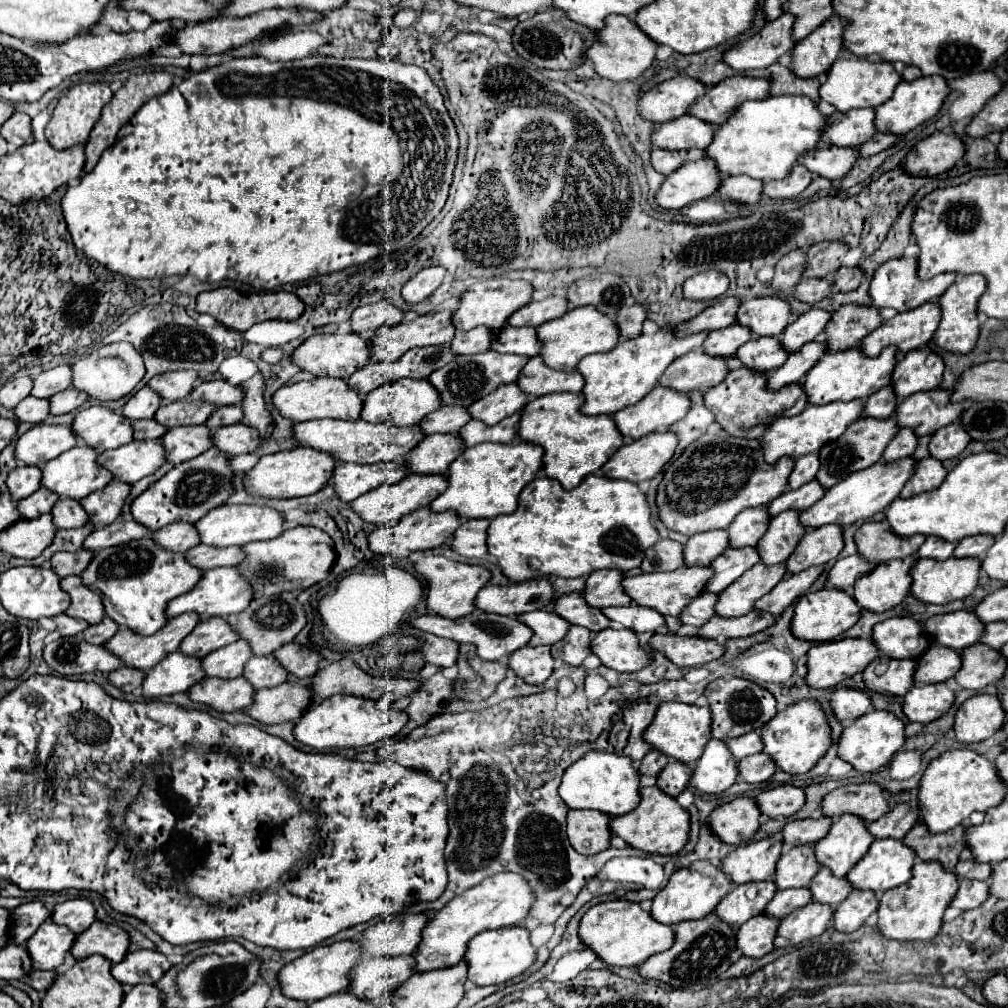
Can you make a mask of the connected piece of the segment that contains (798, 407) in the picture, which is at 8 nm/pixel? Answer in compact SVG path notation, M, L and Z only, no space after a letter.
M732 364L732 370L726 380L704 394L704 404L728 434L740 436L754 428L754 438L760 438L772 420L780 416L800 414L808 406L808 398L802 390L802 384L794 382L780 390L768 390L766 374L754 374L754 370L746 370L746 366L742 364Z

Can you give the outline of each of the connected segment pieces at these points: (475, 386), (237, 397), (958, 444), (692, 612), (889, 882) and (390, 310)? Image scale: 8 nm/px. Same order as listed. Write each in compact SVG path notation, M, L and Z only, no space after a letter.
M490 350L490 352L474 354L474 356L458 356L450 364L436 370L428 380L440 392L442 404L470 406L478 398L484 398L486 394L490 394L496 386L506 384L506 382L516 382L518 374L522 372L522 366L526 366L526 362L528 362L528 358L514 356L514 354L498 354L498 352Z
M214 380L214 382L202 382L198 384L190 398L194 400L204 400L204 402L214 402L218 406L226 404L240 404L242 402L242 388L234 386L226 380Z
M954 422L950 426L940 428L932 440L930 440L930 456L936 460L950 460L956 458L970 442L970 434L966 434L966 428L962 426L962 422Z
M702 592L698 598L692 600L692 604L680 614L682 624L692 624L696 628L704 626L714 614L714 606L718 602L718 594L714 592Z
M880 838L872 842L868 854L858 862L858 866L846 874L846 880L852 882L854 888L882 894L910 880L914 860L914 850L902 846L902 840Z
M380 300L376 304L356 308L350 320L352 320L352 330L354 332L370 334L372 328L378 330L384 324L398 324L398 322L402 322L404 316L406 316L406 310L400 310L386 300Z

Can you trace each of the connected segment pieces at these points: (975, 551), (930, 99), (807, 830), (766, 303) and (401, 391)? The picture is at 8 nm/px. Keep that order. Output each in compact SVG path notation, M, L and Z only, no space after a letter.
M978 534L974 538L962 538L962 542L956 544L956 550L954 550L954 556L956 558L968 558L968 556L974 556L974 558L984 558L986 556L986 550L996 542L996 538L992 534Z
M922 76L922 78L916 78L914 82L902 80L894 90L894 98L890 98L890 102L884 102L882 106L878 106L878 110L874 110L876 112L874 126L878 126L878 132L882 134L906 134L916 126L928 122L932 116L936 116L948 92L950 90L942 76L926 76L926 78Z
M820 816L820 818L802 818L802 820L788 822L782 830L782 840L792 846L818 842L828 834L832 820L834 818L830 816Z
M764 296L742 302L736 322L748 326L754 336L780 336L790 320L790 302L780 296Z
M400 378L398 382L390 382L386 386L380 386L378 390L372 390L364 398L362 418L368 422L384 422L394 426L414 426L418 424L426 414L438 410L442 404L438 402L438 392L430 386L426 380L414 380L414 378Z

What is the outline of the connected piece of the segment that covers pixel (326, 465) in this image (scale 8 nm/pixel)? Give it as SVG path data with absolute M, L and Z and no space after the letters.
M302 446L294 450L276 452L270 456L262 456L258 464L246 472L244 486L250 494L268 496L268 498L296 498L296 496L310 496L322 490L334 472L334 458L330 454L322 454L320 450L302 450Z

